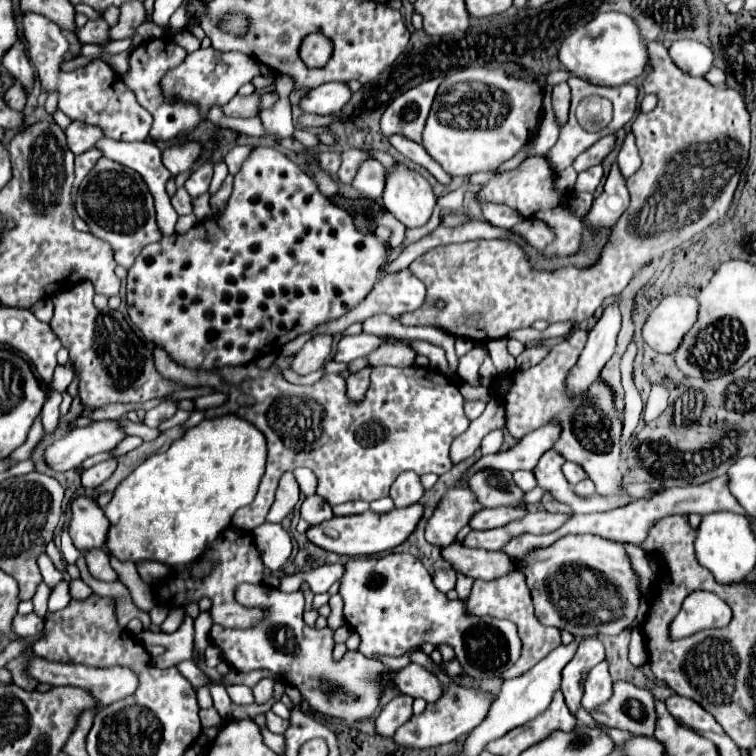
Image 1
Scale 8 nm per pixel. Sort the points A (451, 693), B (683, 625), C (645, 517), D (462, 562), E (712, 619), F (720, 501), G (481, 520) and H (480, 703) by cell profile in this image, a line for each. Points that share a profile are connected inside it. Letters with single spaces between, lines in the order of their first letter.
A H
B E
C F
D
G

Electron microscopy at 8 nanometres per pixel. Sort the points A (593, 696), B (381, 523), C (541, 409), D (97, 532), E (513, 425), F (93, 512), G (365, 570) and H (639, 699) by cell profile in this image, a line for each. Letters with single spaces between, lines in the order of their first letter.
A
B
C E
D F
G
H

